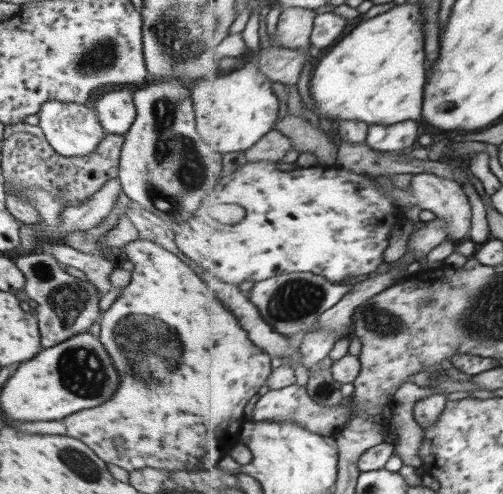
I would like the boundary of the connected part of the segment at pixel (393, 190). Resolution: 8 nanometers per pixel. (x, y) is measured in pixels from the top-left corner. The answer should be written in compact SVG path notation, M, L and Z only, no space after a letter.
M420 173L416 174L410 182L410 191L404 191L390 184L389 195L393 195L393 199L396 199L397 205L404 212L410 205L416 205L421 210L433 211L438 218L444 218L447 221L449 240L459 242L469 239L470 229L472 229L472 207L462 185L456 181L442 179L432 173Z

